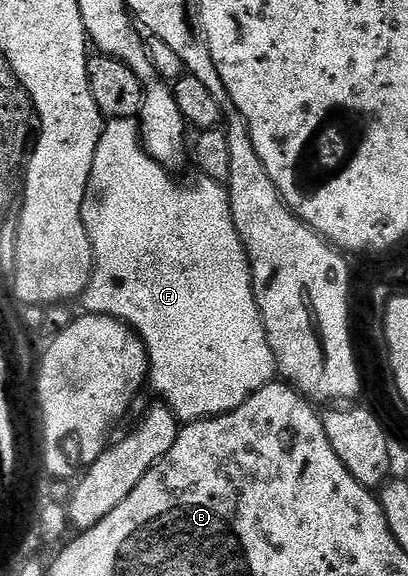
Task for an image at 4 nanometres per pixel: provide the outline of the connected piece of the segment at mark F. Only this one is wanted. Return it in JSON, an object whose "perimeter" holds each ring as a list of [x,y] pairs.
{"perimeter":[[[110,119],[103,124],[100,143],[96,143],[96,155],[92,159],[92,171],[88,178],[88,196],[86,202],[82,204],[82,221],[86,224],[88,239],[94,252],[94,270],[88,287],[81,295],[80,304],[83,305],[81,308],[85,312],[115,317],[137,333],[150,360],[149,388],[154,388],[162,396],[159,397],[161,404],[167,405],[178,417],[179,422],[189,423],[205,417],[215,417],[240,407],[240,403],[244,403],[253,393],[260,391],[260,387],[269,385],[275,380],[276,366],[272,347],[262,326],[262,316],[254,298],[254,279],[250,275],[250,260],[230,214],[229,192],[219,182],[205,179],[199,180],[198,189],[185,189],[170,177],[173,176],[156,164],[142,148],[142,135],[137,120]]]}

